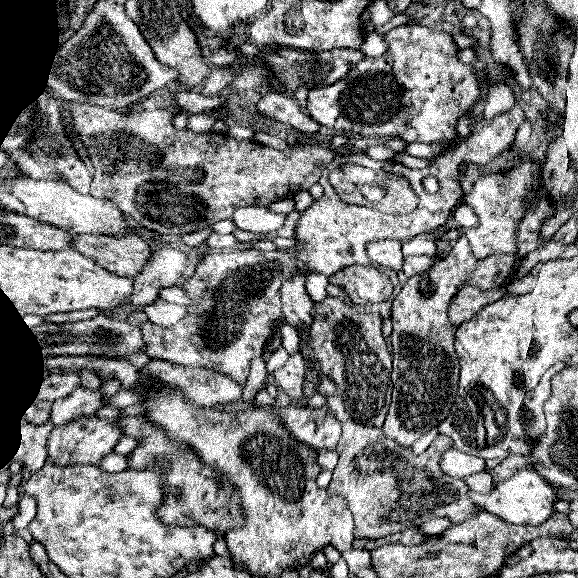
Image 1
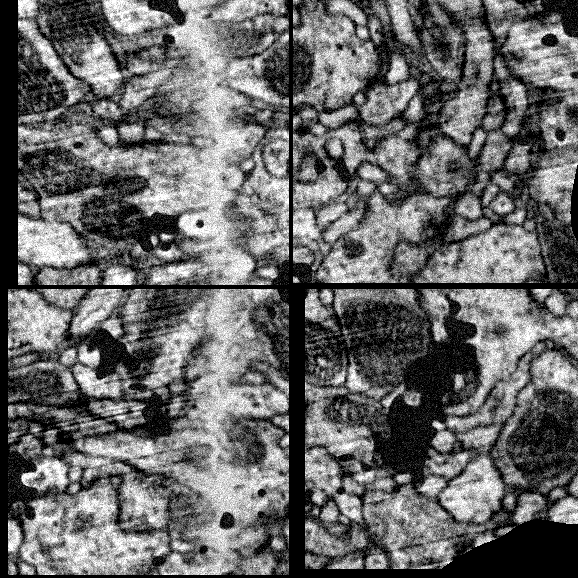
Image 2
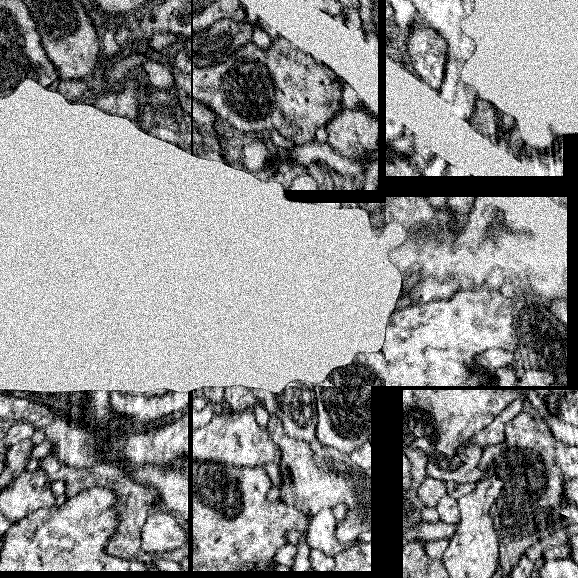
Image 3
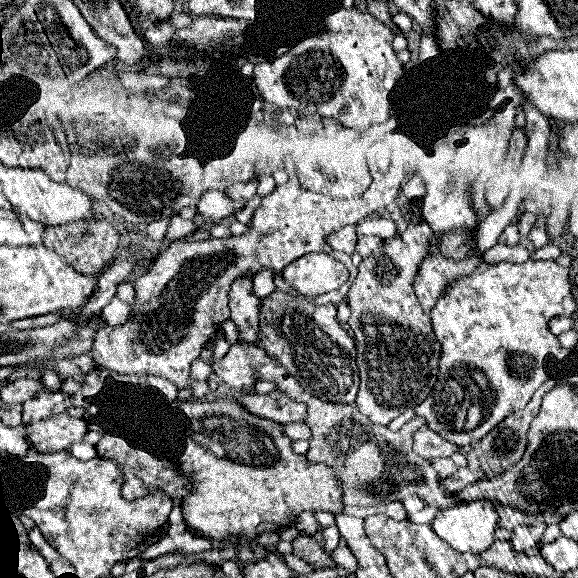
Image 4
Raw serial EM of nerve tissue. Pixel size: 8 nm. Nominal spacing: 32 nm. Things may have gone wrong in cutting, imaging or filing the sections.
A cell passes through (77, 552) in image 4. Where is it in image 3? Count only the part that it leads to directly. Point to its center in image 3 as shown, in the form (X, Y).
(55, 563)

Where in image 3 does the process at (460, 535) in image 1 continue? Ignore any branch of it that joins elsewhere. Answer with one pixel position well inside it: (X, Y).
(436, 550)

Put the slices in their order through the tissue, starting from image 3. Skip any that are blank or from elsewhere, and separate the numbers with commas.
3, 2, 1, 4

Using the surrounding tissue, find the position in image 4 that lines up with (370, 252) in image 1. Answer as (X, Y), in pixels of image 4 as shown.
(325, 239)

